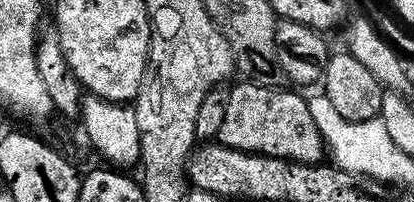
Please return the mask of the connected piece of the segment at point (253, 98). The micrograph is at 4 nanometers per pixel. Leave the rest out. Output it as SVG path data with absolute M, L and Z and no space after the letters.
M239 81L235 88L227 91L225 118L219 130L218 142L235 150L248 151L257 155L267 155L270 158L288 159L289 162L318 164L325 155L323 135L309 113L309 105L304 96L299 96L298 90L283 91L282 86L262 87L260 83Z

